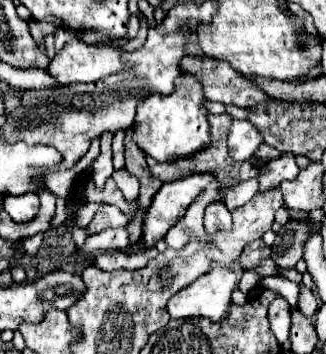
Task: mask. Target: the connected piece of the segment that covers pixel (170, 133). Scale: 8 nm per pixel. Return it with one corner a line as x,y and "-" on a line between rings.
178,76
174,80
174,92
168,96
152,94
140,102
140,108
136,112
136,124
134,130
134,142
136,146
152,156
158,162
166,162
170,158
190,156
198,152
200,148
206,148
210,144
210,126
208,126
208,110
202,106
204,92
202,84
188,76

